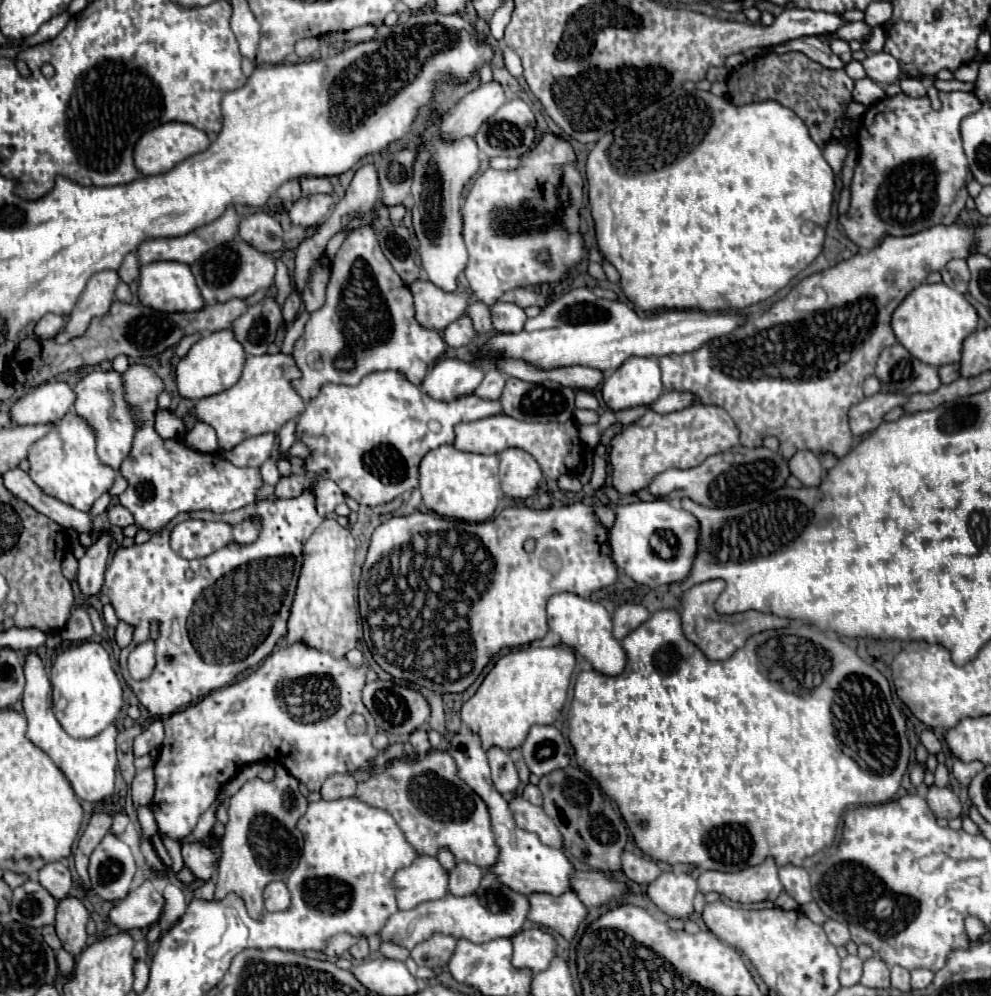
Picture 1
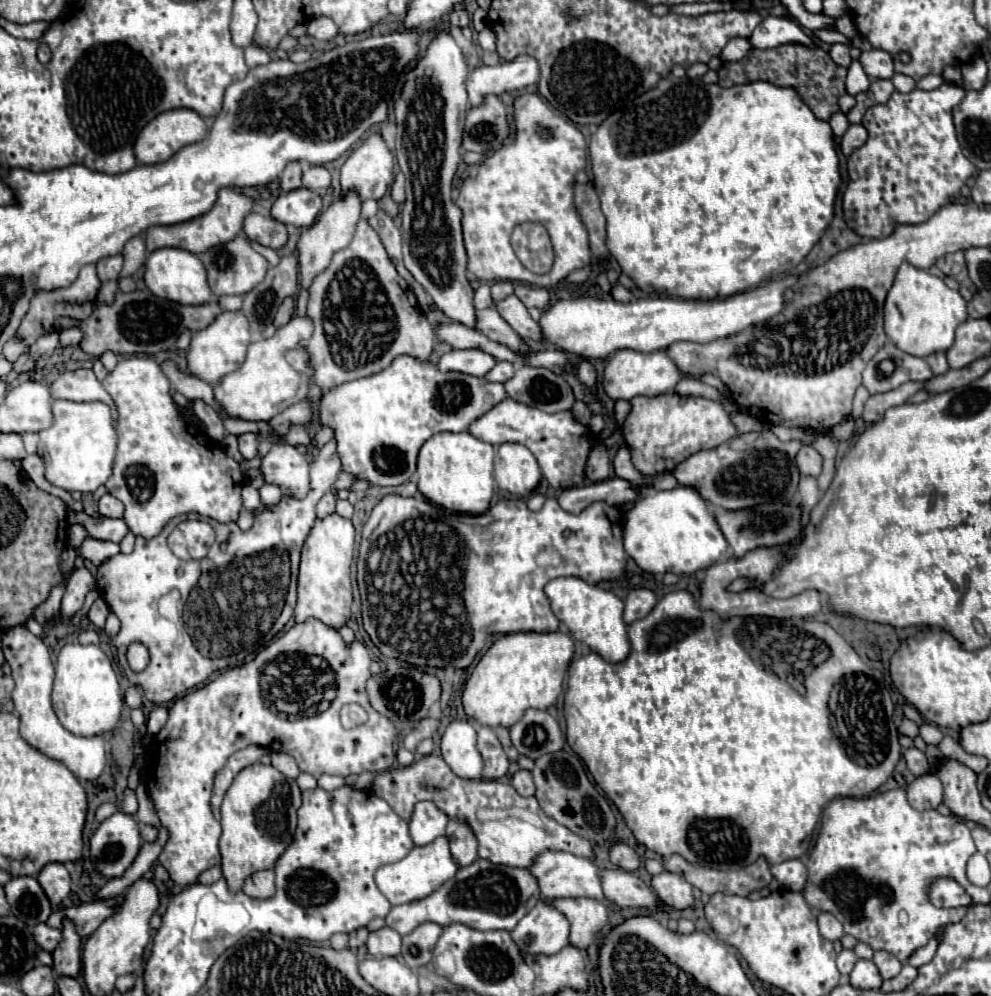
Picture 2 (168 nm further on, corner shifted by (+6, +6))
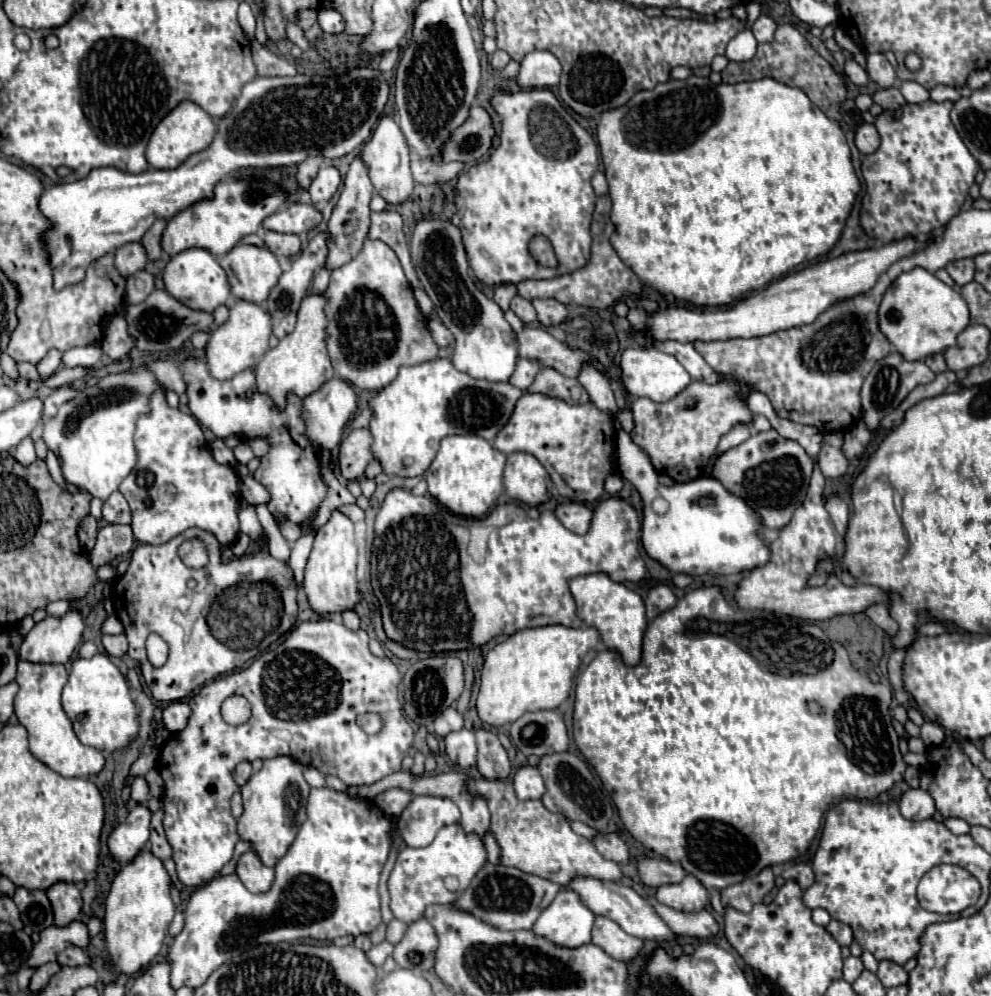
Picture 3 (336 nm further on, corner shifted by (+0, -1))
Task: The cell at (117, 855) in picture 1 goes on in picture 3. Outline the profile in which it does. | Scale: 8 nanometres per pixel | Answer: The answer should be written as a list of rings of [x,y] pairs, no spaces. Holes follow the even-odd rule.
[[[133,806],[127,814],[127,820],[113,828],[113,832],[107,838],[109,854],[113,860],[121,864],[131,864],[139,852],[143,852],[147,840],[149,840],[149,822],[151,812],[147,818],[147,806]]]

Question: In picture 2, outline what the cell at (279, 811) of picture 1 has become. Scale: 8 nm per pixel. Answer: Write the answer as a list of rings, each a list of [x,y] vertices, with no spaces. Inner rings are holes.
[[[253,763],[239,771],[227,789],[221,805],[223,835],[221,865],[231,891],[239,891],[243,881],[261,869],[271,869],[281,853],[293,841],[297,829],[297,809],[301,807],[301,789],[295,779],[285,777],[273,765]]]

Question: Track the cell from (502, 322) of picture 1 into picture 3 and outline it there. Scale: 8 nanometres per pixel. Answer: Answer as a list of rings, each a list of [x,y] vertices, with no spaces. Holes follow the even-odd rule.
[[[515,296],[515,300],[511,300],[511,310],[521,318],[521,322],[525,324],[533,324],[537,320],[537,314],[535,314],[535,308],[531,306],[529,300],[521,298],[521,296]]]

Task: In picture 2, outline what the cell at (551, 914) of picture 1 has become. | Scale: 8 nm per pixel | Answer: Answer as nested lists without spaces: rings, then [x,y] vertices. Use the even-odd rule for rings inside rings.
[[[561,899],[561,901],[553,901],[553,905],[557,905],[557,909],[561,909],[565,913],[565,917],[569,917],[571,923],[571,943],[585,949],[589,947],[597,933],[603,931],[609,923],[607,917],[607,909],[605,905],[601,905],[599,901],[589,901],[589,899]]]

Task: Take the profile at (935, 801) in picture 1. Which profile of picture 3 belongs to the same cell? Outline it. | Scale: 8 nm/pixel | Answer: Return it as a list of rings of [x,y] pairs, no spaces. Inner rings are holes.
[[[911,788],[899,800],[901,814],[909,820],[927,820],[935,814],[935,800],[923,788]]]

